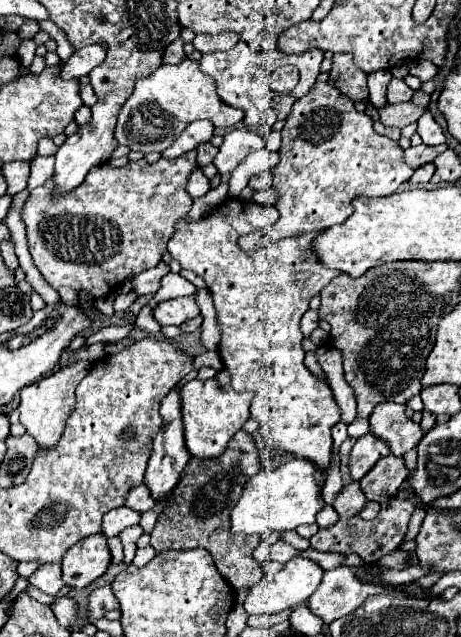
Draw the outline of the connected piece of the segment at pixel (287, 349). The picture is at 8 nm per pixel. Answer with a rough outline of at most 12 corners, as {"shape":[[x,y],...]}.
{"shape":[[228,197],[168,253],[204,277],[266,445],[324,479],[340,407],[300,317],[338,269],[320,231],[246,253],[274,205]]}

